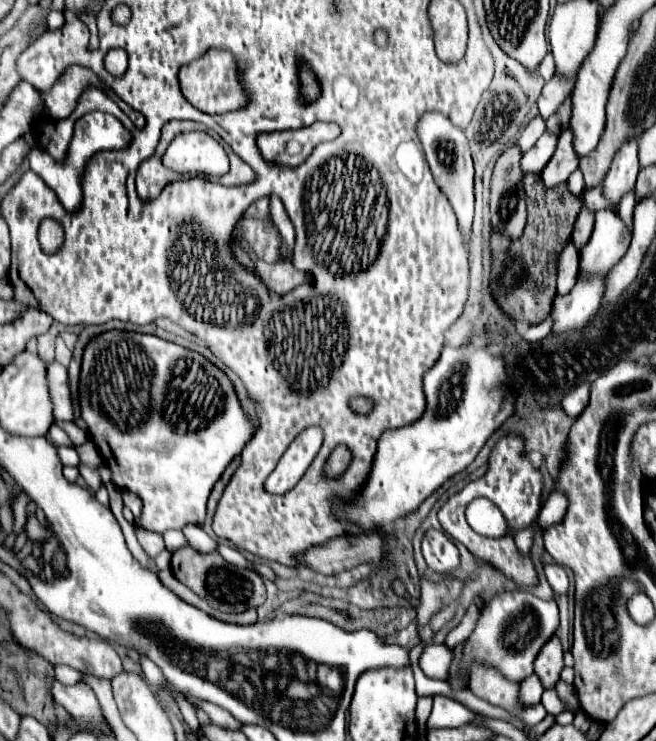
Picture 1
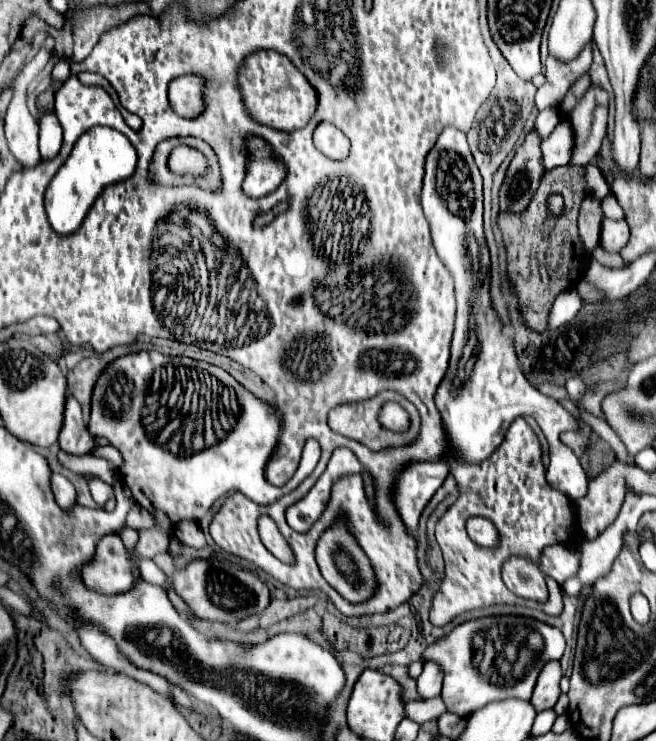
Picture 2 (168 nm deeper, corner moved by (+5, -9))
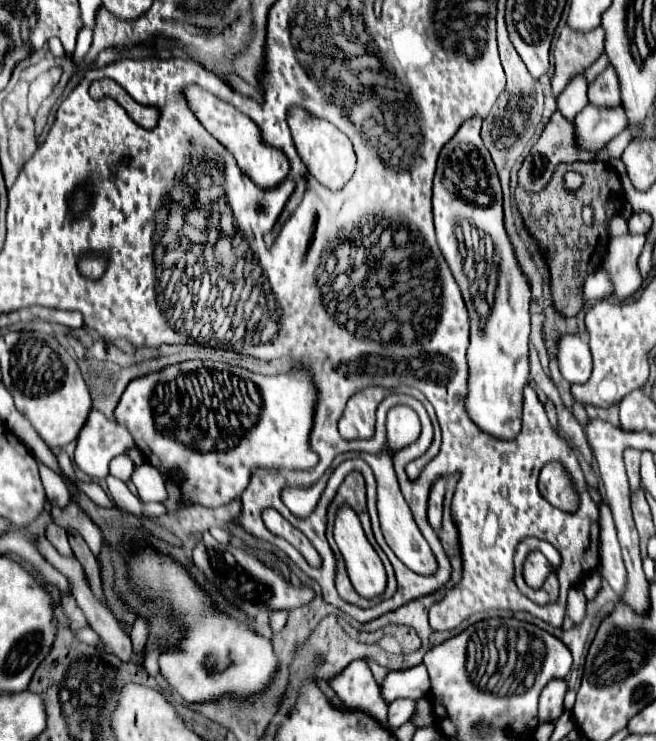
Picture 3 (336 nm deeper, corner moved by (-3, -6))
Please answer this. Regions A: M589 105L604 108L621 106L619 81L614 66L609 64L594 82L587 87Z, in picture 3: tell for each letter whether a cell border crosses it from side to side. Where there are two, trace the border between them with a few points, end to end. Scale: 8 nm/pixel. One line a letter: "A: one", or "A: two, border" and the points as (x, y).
A: one

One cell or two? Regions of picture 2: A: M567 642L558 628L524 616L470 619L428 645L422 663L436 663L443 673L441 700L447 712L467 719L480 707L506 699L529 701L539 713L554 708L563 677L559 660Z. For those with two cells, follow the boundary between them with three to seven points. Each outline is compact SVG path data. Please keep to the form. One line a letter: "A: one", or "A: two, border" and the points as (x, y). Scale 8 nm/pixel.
A: two, border (558, 661), (551, 660), (540, 670), (529, 700)

